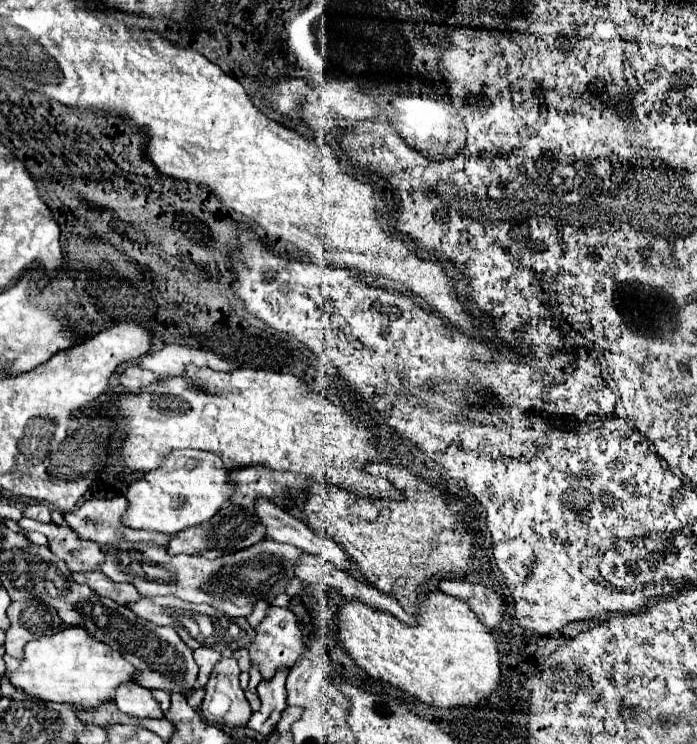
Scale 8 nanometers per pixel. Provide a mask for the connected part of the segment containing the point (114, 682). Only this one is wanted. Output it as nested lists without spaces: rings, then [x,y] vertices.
[[[66,628],[50,638],[38,638],[24,648],[26,656],[20,668],[10,674],[10,682],[30,696],[52,702],[70,702],[82,708],[98,708],[110,704],[120,684],[132,682],[138,670],[112,650],[108,644],[94,640],[82,628]]]

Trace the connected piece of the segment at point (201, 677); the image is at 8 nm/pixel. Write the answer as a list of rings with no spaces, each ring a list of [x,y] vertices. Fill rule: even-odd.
[[[201,646],[194,650],[193,657],[199,667],[197,686],[203,688],[208,682],[208,678],[210,678],[214,665],[222,656],[212,648]]]

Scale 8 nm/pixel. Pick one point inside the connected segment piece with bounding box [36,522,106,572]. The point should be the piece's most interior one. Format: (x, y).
(80, 555)

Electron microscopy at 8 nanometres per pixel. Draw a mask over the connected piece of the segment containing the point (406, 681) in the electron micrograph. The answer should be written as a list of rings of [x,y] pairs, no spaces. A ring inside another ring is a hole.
[[[430,592],[420,604],[420,624],[406,626],[388,612],[372,610],[360,602],[346,602],[338,612],[338,630],[344,648],[354,658],[354,662],[364,668],[372,678],[388,682],[402,692],[422,700],[434,708],[470,708],[476,706],[500,686],[500,652],[492,632],[478,620],[472,608],[454,596],[444,592]]]

